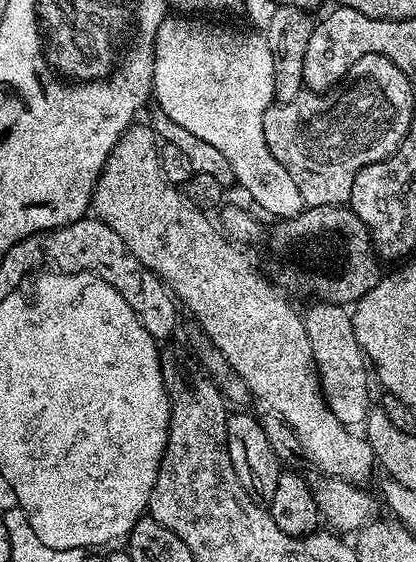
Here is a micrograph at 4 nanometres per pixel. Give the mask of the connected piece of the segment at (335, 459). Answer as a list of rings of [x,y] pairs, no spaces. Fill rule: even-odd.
[[[139,126],[128,127],[109,153],[107,164],[103,166],[95,185],[95,194],[91,196],[94,218],[109,225],[109,229],[113,229],[113,233],[125,241],[133,257],[154,271],[171,288],[176,300],[191,310],[199,322],[198,326],[211,338],[213,345],[225,353],[225,361],[233,365],[252,396],[268,403],[295,430],[300,445],[323,470],[320,472],[324,476],[350,481],[369,478],[371,470],[377,467],[375,454],[362,434],[354,435],[355,431],[327,407],[320,387],[320,374],[315,366],[315,352],[300,312],[295,312],[283,300],[282,293],[239,252],[242,250],[212,220],[211,224],[200,208],[188,203],[186,194],[176,184],[164,177],[159,164],[157,136],[150,126]]]

